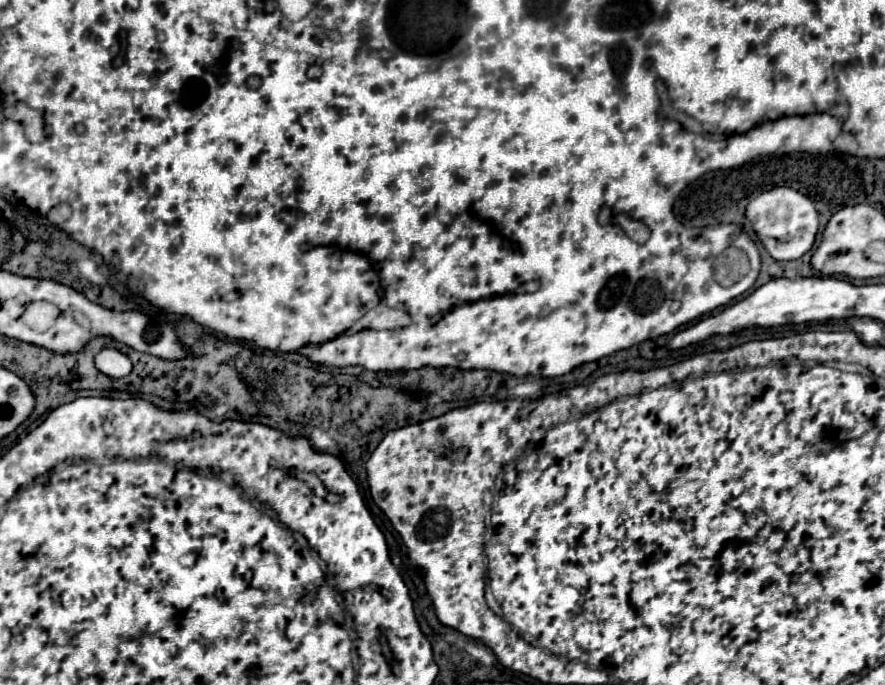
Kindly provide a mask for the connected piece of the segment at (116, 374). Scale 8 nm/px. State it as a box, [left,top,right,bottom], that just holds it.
[97,349,133,379]

